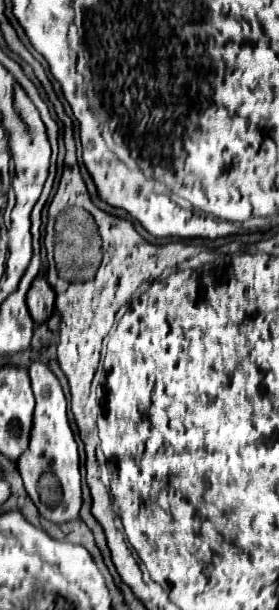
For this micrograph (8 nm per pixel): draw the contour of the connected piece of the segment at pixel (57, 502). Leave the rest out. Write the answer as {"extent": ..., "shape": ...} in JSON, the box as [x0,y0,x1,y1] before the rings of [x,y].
{"extent":[17,362,81,522],"shape":[[[31,362],[29,366],[31,386],[35,394],[35,412],[31,426],[31,444],[25,454],[19,456],[17,468],[23,478],[25,490],[39,514],[51,522],[69,522],[79,518],[81,508],[81,474],[79,474],[79,454],[77,442],[69,428],[65,394],[57,376],[43,362]]]}

